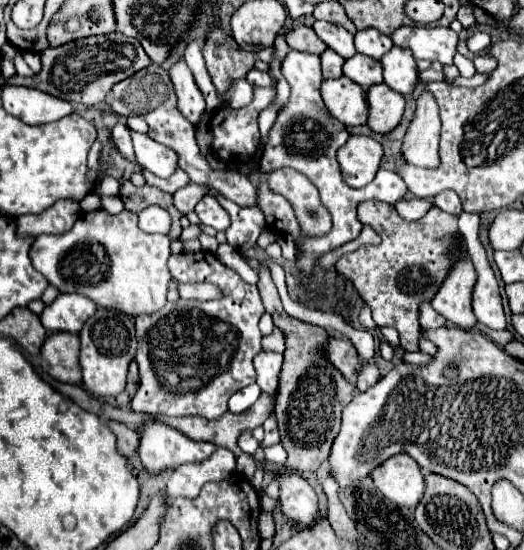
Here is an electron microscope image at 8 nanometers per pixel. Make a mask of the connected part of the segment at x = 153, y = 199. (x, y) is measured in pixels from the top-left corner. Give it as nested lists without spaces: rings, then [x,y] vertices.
[[[124,181],[124,185],[120,187],[120,199],[124,201],[124,207],[130,213],[140,213],[148,205],[164,207],[170,213],[170,217],[172,217],[172,229],[170,229],[168,237],[170,239],[178,239],[180,237],[180,233],[182,233],[182,227],[180,227],[182,213],[172,205],[172,195],[170,193],[164,193],[164,191],[154,189],[150,185],[134,187],[130,181]]]

